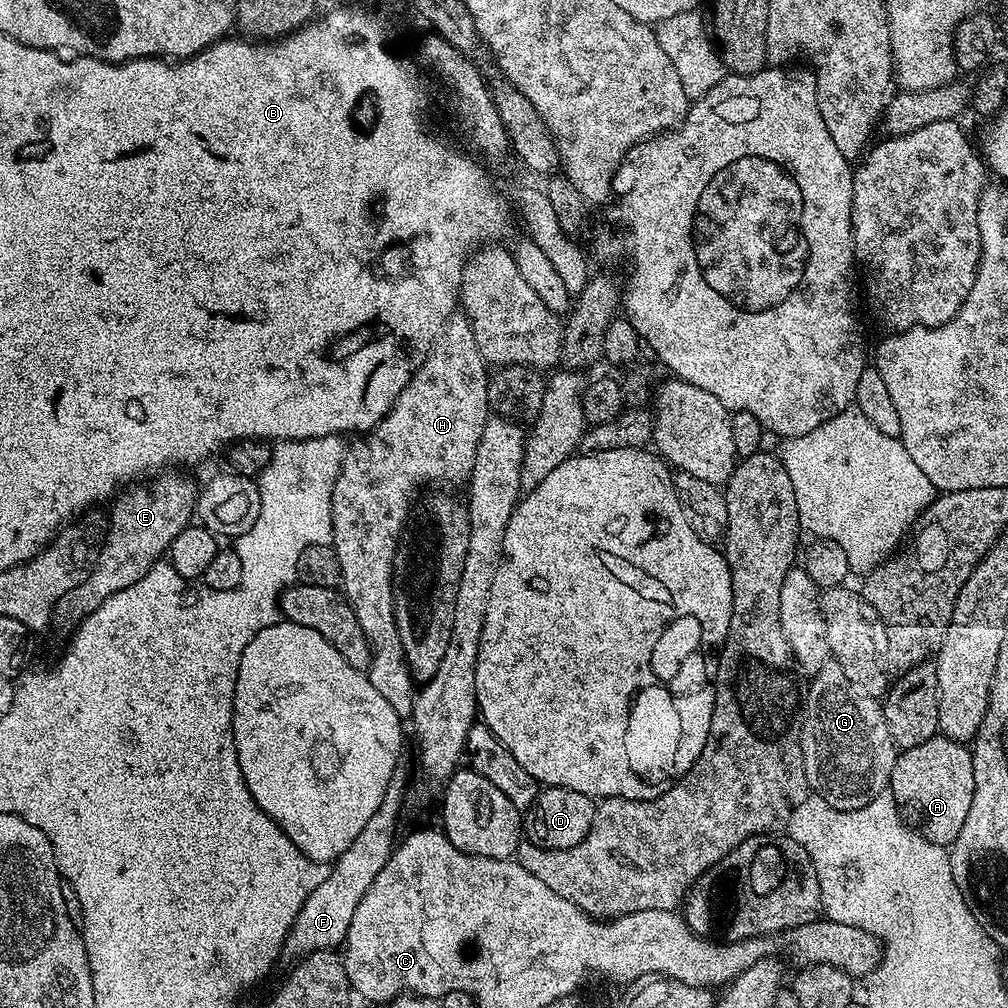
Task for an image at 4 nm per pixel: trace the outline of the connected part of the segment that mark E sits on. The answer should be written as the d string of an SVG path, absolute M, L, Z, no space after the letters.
M165 470L149 479L137 483L115 497L112 521L108 524L108 537L99 545L92 573L88 575L70 594L62 594L54 609L54 620L58 625L79 625L106 598L134 586L167 553L168 548L178 538L182 529L193 523L198 499L198 484L180 470Z

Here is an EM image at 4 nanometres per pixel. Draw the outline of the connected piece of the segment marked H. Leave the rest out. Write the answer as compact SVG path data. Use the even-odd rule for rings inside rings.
M460 310L452 312L450 318L446 318L446 322L442 322L442 330L438 330L438 334L434 338L434 342L430 346L430 350L426 354L422 366L418 366L418 370L410 378L408 385L400 391L398 398L392 403L392 409L377 422L370 434L361 435L359 438L353 439L356 440L353 444L349 443L347 445L344 453L344 461L340 467L340 473L334 482L334 490L332 491L331 546L336 551L336 557L340 563L342 595L348 601L348 605L354 610L354 618L358 618L358 626L362 626L362 634L366 634L368 645L372 647L372 661L369 662L366 669L368 681L372 683L374 690L378 690L378 694L382 694L382 698L386 698L386 702L390 702L394 714L398 714L401 718L411 717L418 688L413 681L412 671L408 669L408 660L404 656L402 638L398 634L396 615L394 614L394 594L392 593L392 563L394 562L394 554L396 553L396 547L398 546L401 535L410 520L410 509L414 504L412 495L423 484L436 484L432 486L448 486L444 484L463 485L468 477L472 475L472 471L474 470L474 454L478 454L478 442L482 438L482 430L490 418L490 409L488 406L489 375L489 369L486 367L482 354L478 350L478 342L474 342L474 332L470 330L470 322L467 316Z

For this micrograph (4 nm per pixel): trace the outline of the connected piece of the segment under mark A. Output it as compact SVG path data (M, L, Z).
M937 734L926 742L921 742L919 746L903 749L894 762L894 770L888 779L888 788L896 799L896 805L900 807L904 819L915 831L930 842L950 846L958 838L958 830L962 830L966 822L970 802L974 802L974 762L969 745L959 744Z

